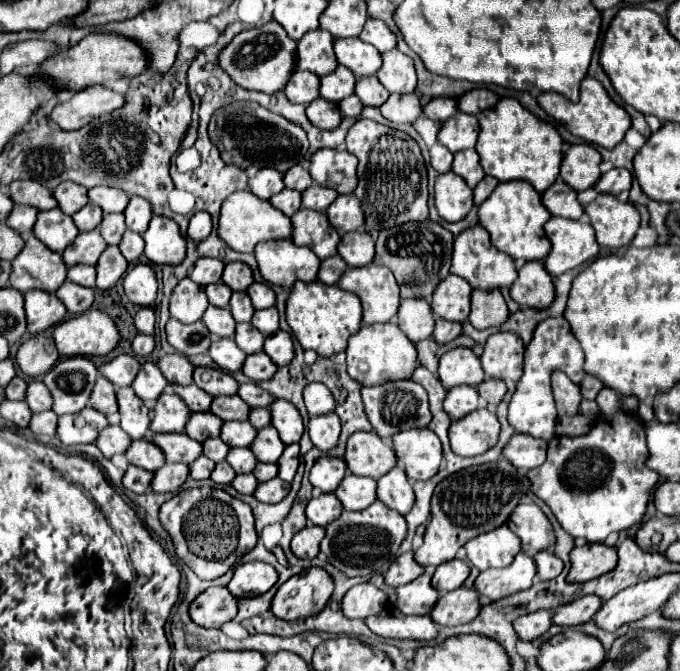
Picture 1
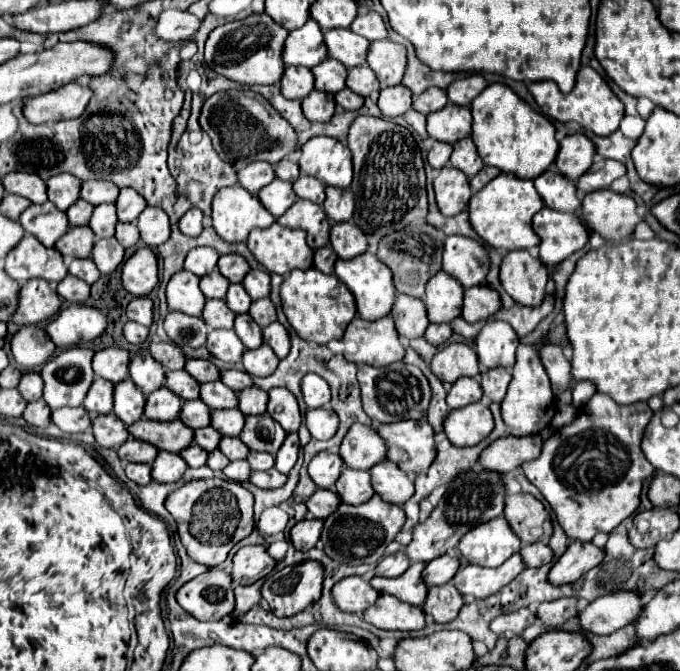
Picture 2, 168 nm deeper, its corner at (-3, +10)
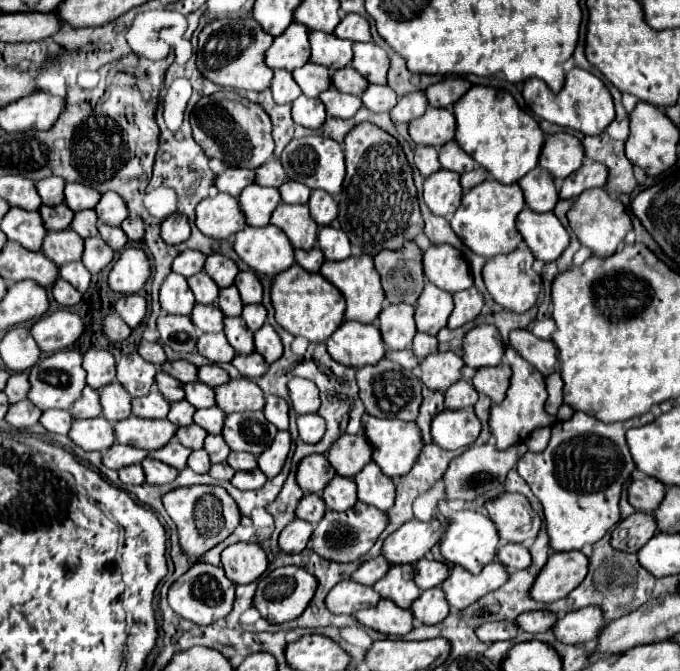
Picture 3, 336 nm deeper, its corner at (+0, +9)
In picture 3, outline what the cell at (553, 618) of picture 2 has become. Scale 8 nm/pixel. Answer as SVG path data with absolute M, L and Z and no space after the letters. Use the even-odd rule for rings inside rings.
M524 612L516 618L518 630L530 634L546 632L552 626L552 622L556 622L556 616L552 612Z

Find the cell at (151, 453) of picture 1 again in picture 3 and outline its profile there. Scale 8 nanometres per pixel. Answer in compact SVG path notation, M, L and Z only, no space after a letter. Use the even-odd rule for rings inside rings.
M116 442L108 450L102 452L102 464L112 468L112 470L120 470L120 468L130 466L130 464L140 464L146 456L148 456L146 450L124 446L124 444Z

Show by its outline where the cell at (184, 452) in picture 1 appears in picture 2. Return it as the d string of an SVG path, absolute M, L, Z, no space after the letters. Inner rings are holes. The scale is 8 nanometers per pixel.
M141 419L129 427L129 433L137 439L153 443L157 449L163 451L173 451L181 453L193 443L193 431L183 423L183 421L151 421L151 419ZM175 423L175 425L171 425Z

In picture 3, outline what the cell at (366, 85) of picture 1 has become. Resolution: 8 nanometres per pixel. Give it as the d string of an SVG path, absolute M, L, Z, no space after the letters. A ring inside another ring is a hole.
M346 66L346 68L340 68L332 74L332 86L338 92L360 96L368 88L368 80L362 78L362 74L356 74L356 70L352 70L350 66Z

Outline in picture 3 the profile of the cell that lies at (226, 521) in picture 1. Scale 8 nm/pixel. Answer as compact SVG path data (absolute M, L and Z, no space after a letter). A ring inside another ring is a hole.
M222 486L176 488L164 494L164 508L178 528L182 550L186 554L194 554L196 558L202 556L212 546L216 546L218 542L226 540L240 524L240 518L242 518L236 502L232 502L232 496Z

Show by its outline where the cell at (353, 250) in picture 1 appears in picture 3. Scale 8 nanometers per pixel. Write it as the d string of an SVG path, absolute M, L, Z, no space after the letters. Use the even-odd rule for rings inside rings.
M324 226L318 230L318 248L322 250L326 260L344 260L352 254L348 236L332 226Z

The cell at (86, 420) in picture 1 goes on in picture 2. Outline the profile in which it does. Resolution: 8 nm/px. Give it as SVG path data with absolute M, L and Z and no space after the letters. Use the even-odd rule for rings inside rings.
M61 407L55 409L51 421L65 433L83 433L91 427L91 419L85 407Z

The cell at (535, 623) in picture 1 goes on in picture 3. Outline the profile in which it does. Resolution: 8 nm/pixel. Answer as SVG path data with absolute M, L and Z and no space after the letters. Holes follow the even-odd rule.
M500 620L500 622L486 622L482 626L476 628L476 636L482 642L498 642L498 640L512 640L518 634L516 624L508 622L508 620Z

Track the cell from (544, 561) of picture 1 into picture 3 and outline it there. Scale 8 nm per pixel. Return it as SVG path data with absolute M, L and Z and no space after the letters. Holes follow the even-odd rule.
M504 544L496 552L496 560L504 564L510 572L512 570L522 570L524 566L530 566L532 558L526 546L516 546L516 544Z

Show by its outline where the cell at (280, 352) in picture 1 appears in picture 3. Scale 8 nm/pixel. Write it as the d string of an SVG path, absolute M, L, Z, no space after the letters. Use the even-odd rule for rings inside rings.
M264 324L258 332L254 332L254 348L258 354L264 356L268 364L276 362L282 354L282 342L276 330L270 324Z

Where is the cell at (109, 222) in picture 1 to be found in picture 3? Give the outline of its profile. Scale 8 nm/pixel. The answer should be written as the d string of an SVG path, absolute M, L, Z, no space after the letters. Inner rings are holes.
M84 210L84 212L78 212L70 224L70 228L80 234L82 238L88 238L88 236L98 236L98 218L94 214L94 210Z

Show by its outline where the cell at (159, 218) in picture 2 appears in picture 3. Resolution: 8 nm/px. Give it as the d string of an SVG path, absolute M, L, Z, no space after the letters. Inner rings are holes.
M130 214L122 224L120 228L124 230L124 234L130 238L130 240L142 240L144 236L144 222L142 218L138 218L136 214Z

